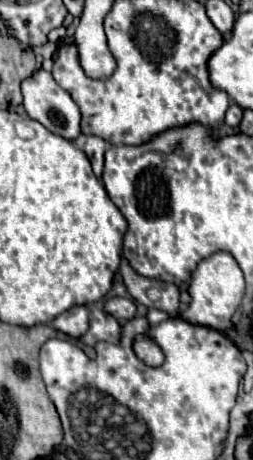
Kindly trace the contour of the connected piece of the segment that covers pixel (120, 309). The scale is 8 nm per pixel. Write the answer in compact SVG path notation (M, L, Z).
M115 297L115 299L109 299L105 303L105 311L109 315L113 315L115 319L133 319L137 315L137 307L133 301L129 299L123 299L123 297Z

